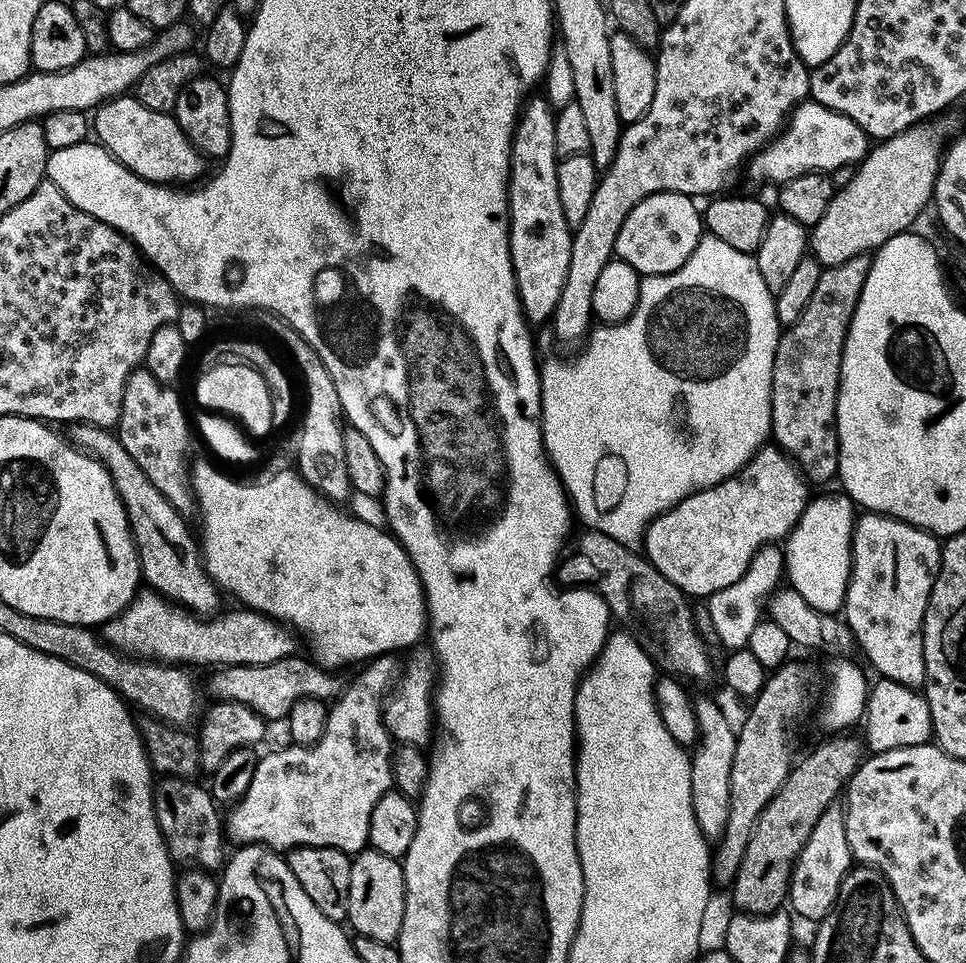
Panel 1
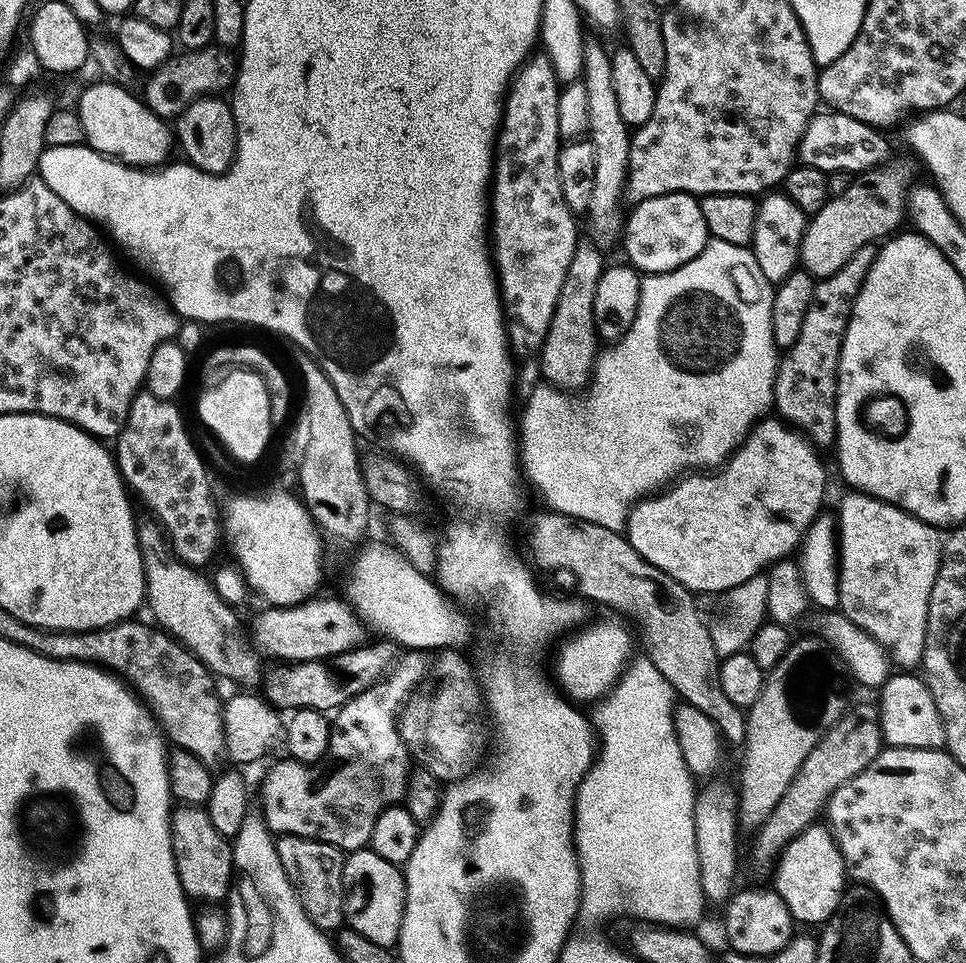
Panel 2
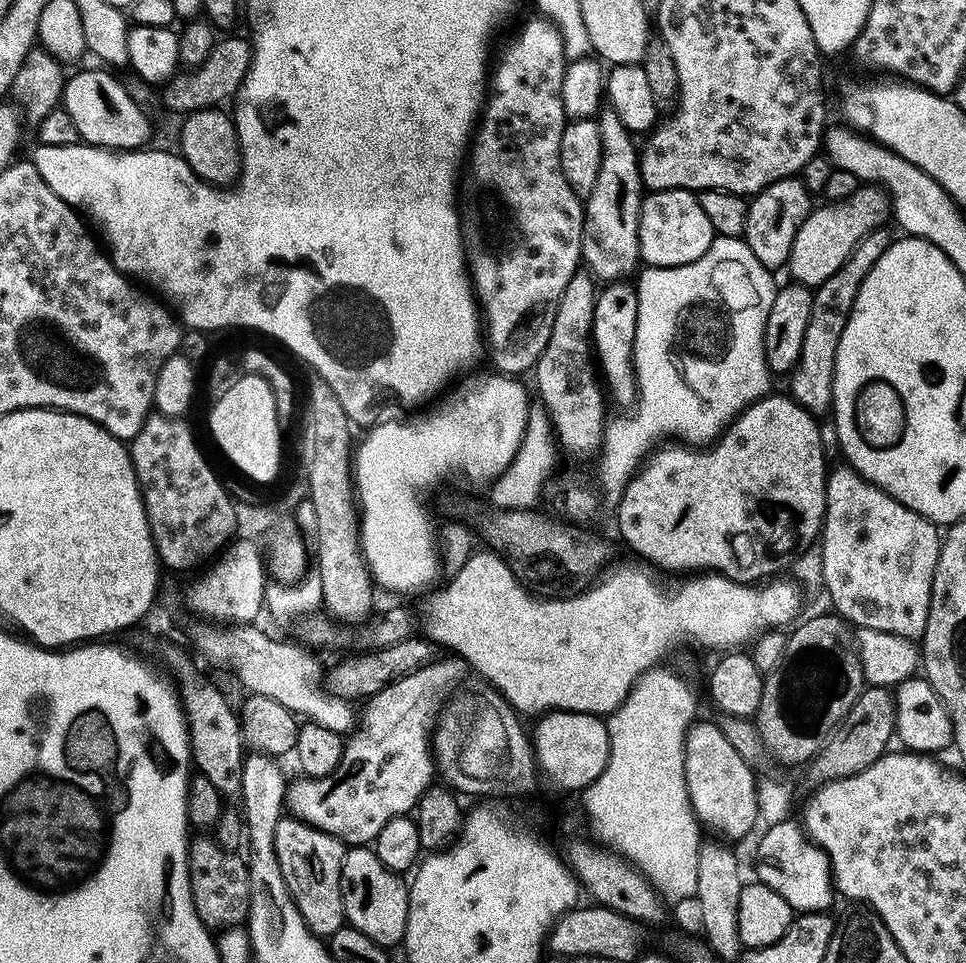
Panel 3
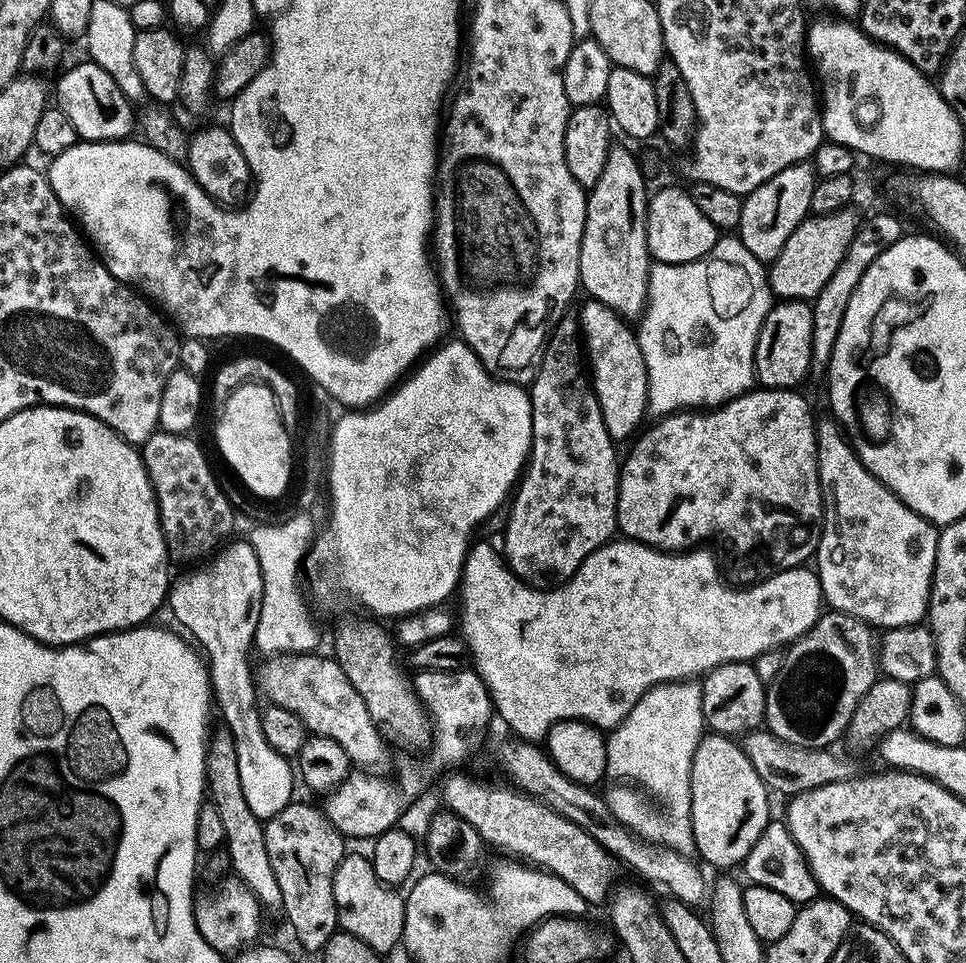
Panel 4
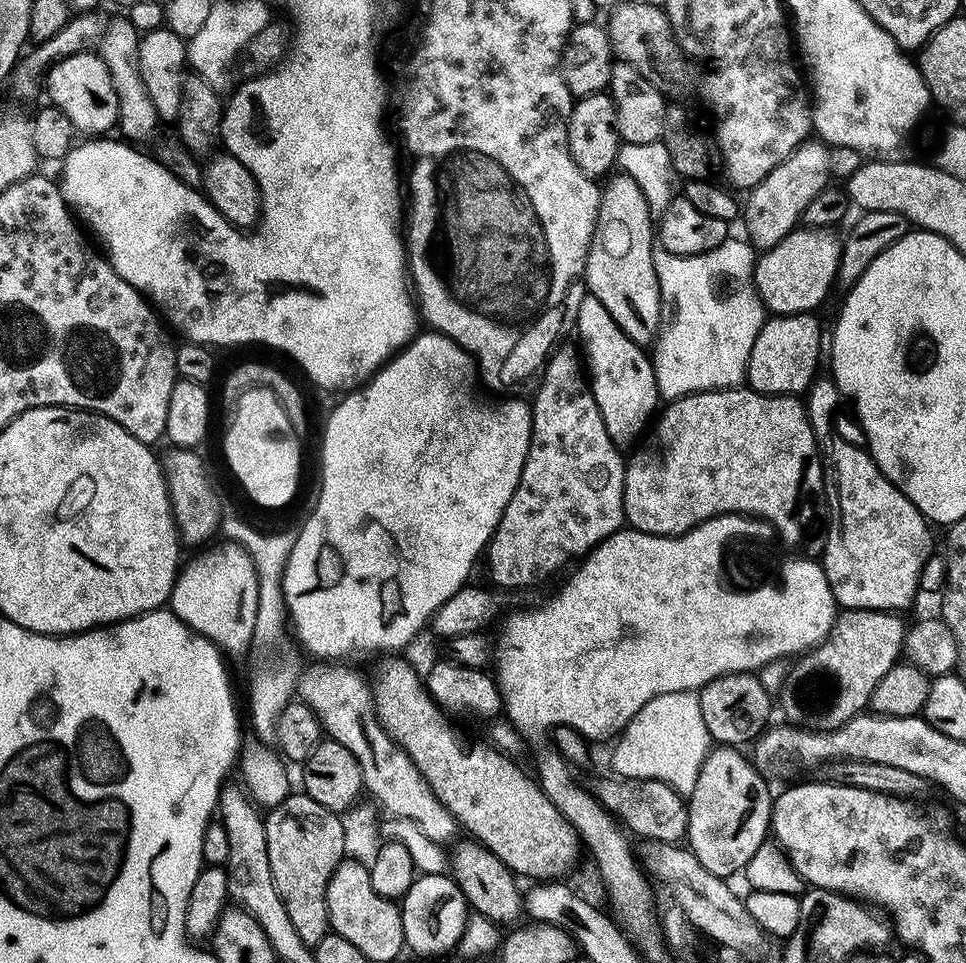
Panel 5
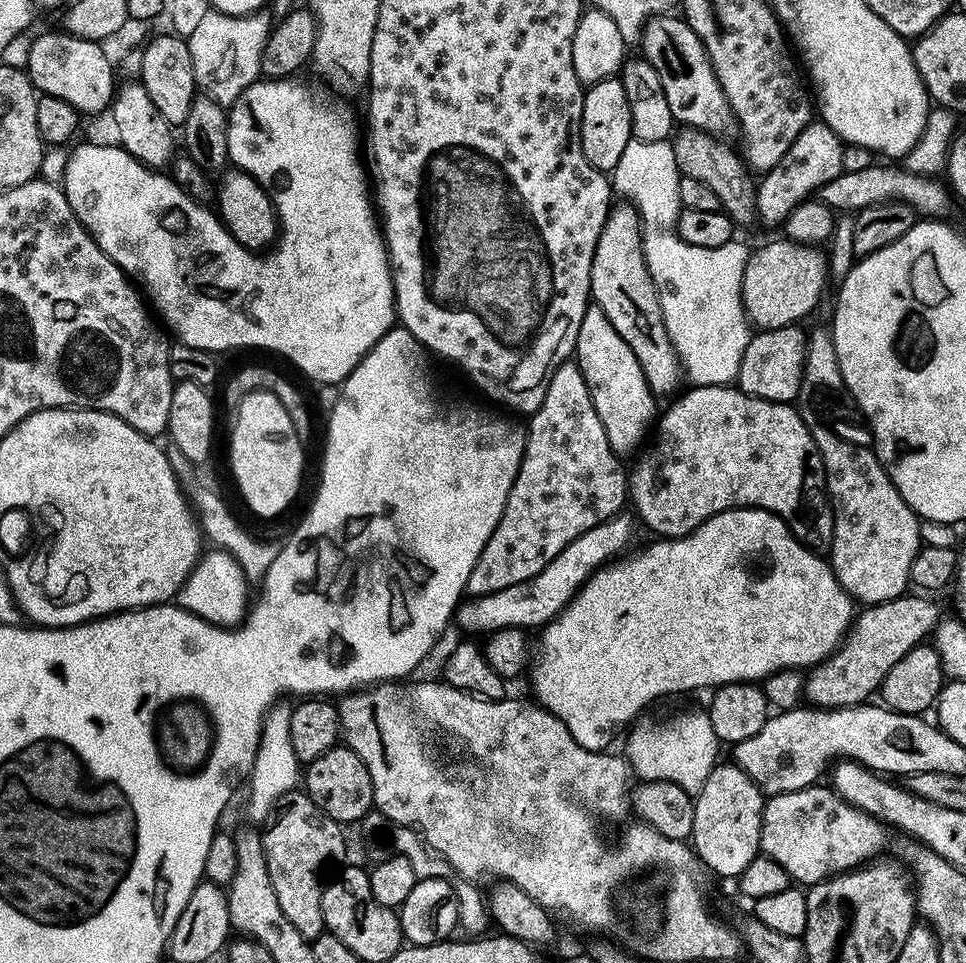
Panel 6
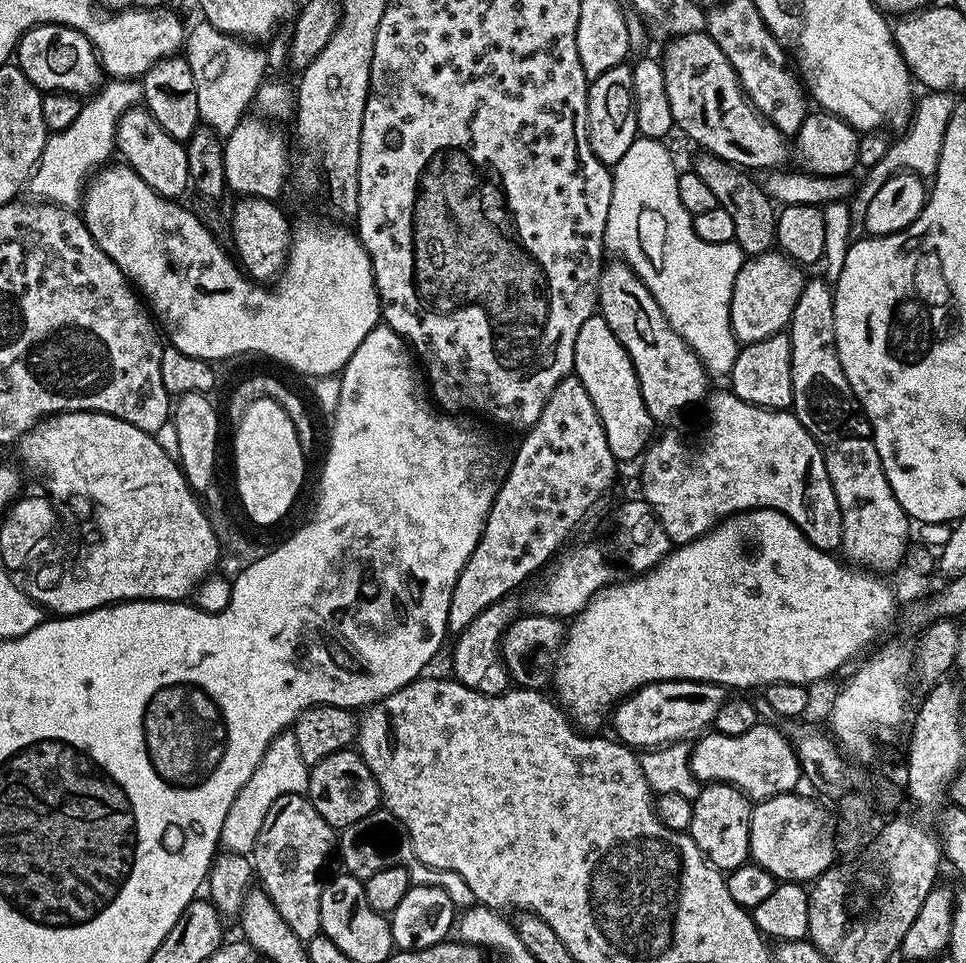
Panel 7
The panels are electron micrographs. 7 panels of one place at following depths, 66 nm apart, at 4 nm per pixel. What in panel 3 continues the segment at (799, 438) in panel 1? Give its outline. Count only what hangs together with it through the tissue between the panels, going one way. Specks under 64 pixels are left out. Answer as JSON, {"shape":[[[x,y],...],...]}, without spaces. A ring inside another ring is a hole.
{"shape":[[[881,226],[862,237],[842,267],[834,270],[834,274],[830,274],[830,278],[826,278],[826,282],[819,284],[812,293],[810,322],[806,322],[806,338],[802,340],[802,354],[790,373],[792,379],[790,395],[807,412],[821,414],[820,412],[827,413],[831,409],[838,342],[842,342],[842,330],[846,330],[846,322],[854,310],[854,302],[858,298],[858,290],[862,290],[862,282],[866,282],[866,274],[870,274],[878,258],[882,258],[882,254],[886,254],[886,250],[894,242],[893,229],[889,228]]]}

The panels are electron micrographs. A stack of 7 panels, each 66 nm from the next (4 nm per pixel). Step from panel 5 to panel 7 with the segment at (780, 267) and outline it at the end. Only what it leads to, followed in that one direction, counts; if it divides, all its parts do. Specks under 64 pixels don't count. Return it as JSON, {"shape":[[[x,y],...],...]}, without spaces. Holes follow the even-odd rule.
{"shape":[[[780,250],[750,256],[738,270],[730,298],[732,332],[741,345],[783,333],[792,320],[794,306],[806,283],[805,269]]]}

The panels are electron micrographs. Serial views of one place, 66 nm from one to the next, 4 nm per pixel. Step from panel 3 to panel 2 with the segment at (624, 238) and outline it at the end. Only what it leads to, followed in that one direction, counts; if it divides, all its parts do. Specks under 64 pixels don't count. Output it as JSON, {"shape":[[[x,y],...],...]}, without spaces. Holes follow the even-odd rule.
{"shape":[[[592,42],[584,45],[584,71],[582,82],[586,86],[586,99],[590,105],[590,126],[587,139],[594,146],[594,194],[590,194],[590,206],[586,213],[587,219],[592,219],[592,228],[596,235],[608,240],[611,236],[619,237],[622,232],[622,212],[620,216],[620,199],[626,196],[628,183],[628,159],[630,158],[630,125],[622,122],[622,114],[618,110],[618,94],[614,94],[614,74],[612,73],[612,58],[609,49]]]}

